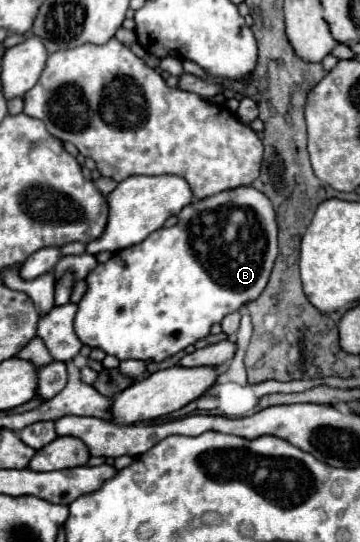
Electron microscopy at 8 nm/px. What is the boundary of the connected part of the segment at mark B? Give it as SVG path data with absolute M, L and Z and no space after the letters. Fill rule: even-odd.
M252 186L224 190L224 192L216 194L216 196L210 196L210 198L204 198L204 200L196 200L196 202L192 202L192 204L182 208L182 212L178 214L178 222L172 228L160 228L160 230L152 232L140 244L134 244L130 248L124 248L124 250L116 252L108 262L98 264L86 276L86 292L84 292L84 296L82 296L80 304L78 304L78 312L76 312L76 318L74 318L74 330L76 330L78 338L82 340L82 344L86 344L90 348L100 348L106 354L116 356L118 360L152 360L152 362L162 362L162 360L178 354L186 346L196 344L198 340L208 336L212 324L222 322L222 318L228 316L230 312L236 312L240 306L258 300L258 296L266 288L266 282L270 278L274 260L278 256L276 234L278 234L278 226L276 226L276 212L272 208L272 202L262 192L258 192Z

